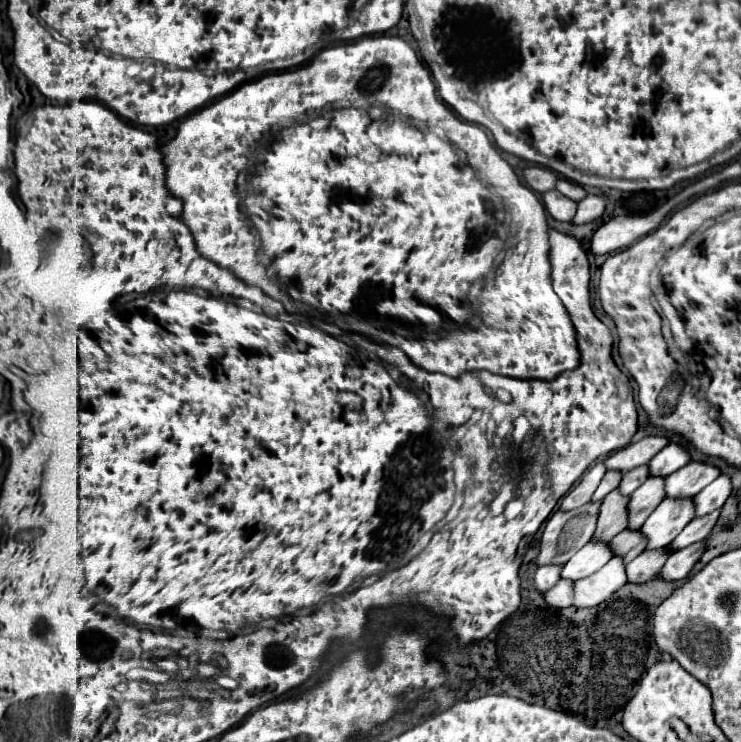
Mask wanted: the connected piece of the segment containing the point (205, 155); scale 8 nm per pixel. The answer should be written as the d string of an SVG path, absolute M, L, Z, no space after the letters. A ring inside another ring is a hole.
M379 34L379 35L372 35L372 36L363 36L363 38L359 38L359 40L353 40L353 42L346 42L346 43L341 43L341 44L339 44L339 45L337 45L337 46L334 46L334 47L332 47L332 48L330 48L330 49L329 49L329 48L328 48L328 49L325 49L325 50L323 50L323 52L320 52L320 53L319 53L319 54L317 54L317 56L315 56L315 58L313 58L313 60L311 60L311 62L309 62L309 64L303 64L303 66L299 66L299 68L295 68L295 70L287 70L287 72L275 72L275 74L267 74L267 76L263 76L263 78L259 78L259 80L253 80L253 82L247 82L247 84L241 84L241 86L239 86L239 88L235 88L235 92L231 92L231 94L227 94L227 96L223 96L223 98L219 98L219 100L217 100L217 102L213 102L213 104L211 104L211 106L207 106L207 108L203 108L203 110L199 110L199 112L195 112L195 114L193 114L193 116L189 116L189 118L185 118L185 120L183 120L183 122L181 122L181 126L179 126L179 132L177 132L177 136L175 136L175 138L173 138L173 140L171 140L171 142L175 142L175 146L169 146L169 148L163 148L163 156L165 156L165 166L167 166L167 188L169 188L169 190L171 190L171 192L173 192L173 196L179 196L179 198L181 198L181 200L183 200L183 220L185 220L185 224L187 224L187 226L189 226L189 228L191 228L191 232L193 232L193 236L195 236L195 244L197 244L197 250L199 250L199 252L201 252L201 254L203 254L203 256L207 256L207 258L209 258L209 260L213 260L213 262L215 262L215 264L219 264L219 266L227 266L227 268L229 268L229 270L231 270L231 272L235 272L235 274L237 274L237 276L239 276L239 278L241 278L241 280L245 280L245 282L247 282L247 284L251 284L251 286L259 286L259 288L263 288L263 292L265 292L265 294L269 294L269 296L271 296L271 297L272 297L272 298L275 298L275 299L276 299L276 300L278 300L278 299L279 299L279 300L280 300L280 301L281 301L281 302L282 302L282 303L283 303L283 305L284 305L284 309L285 309L285 311L286 311L286 312L287 312L287 313L289 313L289 314L292 314L292 315L297 315L297 314L298 314L298 313L299 313L299 314L301 314L301 311L302 311L302 312L305 312L305 308L306 308L306 307L305 307L305 305L304 305L304 304L302 304L302 302L305 302L305 304L309 304L309 306L315 306L315 308L319 308L319 310L321 310L321 312L323 312L323 314L335 314L335 312L355 312L355 310L363 310L363 312L371 312L371 308L373 308L373 310L375 310L375 306L377 306L377 300L381 300L381 298L391 298L391 300L393 300L393 302L395 302L395 304L393 304L393 310L391 310L391 312L389 312L389 314L391 314L391 316L395 316L395 318L401 318L401 320L419 320L419 322L421 322L421 324L423 324L423 326L425 326L425 330L429 330L429 332L435 332L435 330L439 330L439 328L443 328L443 324L445 324L445 328L443 328L443 330L457 330L457 328L461 328L461 326L463 326L463 324L467 324L467 320L469 320L469 316L471 316L471 308L469 308L469 306L467 306L467 304L465 304L465 298L467 298L467 297L468 297L468 294L469 294L469 291L470 291L470 287L471 287L471 286L473 286L473 284L476 284L476 283L477 283L477 282L478 282L478 283L480 283L480 285L481 285L481 286L482 286L482 290L481 290L481 298L479 298L479 312L475 312L475 316L473 316L473 320L471 320L471 322L473 322L473 324L471 324L471 326L467 326L467 328L465 328L465 330L457 330L457 332L449 332L449 334L443 334L443 336L423 336L423 338L419 338L419 336L399 336L399 334L395 334L395 332L391 332L391 330L387 330L387 328L381 328L381 326L377 326L377 324L375 324L375 320L365 320L365 318L363 318L363 320L361 320L361 318L359 318L359 320L353 320L353 330L361 330L361 332L365 332L365 336L369 336L369 338L373 338L373 340L375 340L375 342L387 342L387 344L393 344L393 346L399 346L399 348L403 348L403 350L405 350L405 352L407 352L407 356L409 356L409 358L411 358L411 362L413 362L413 364L417 364L417 366L421 366L421 368L425 368L425 370L429 370L429 372L443 372L443 374L447 374L447 376L459 376L459 374L463 374L463 372L467 372L467 370L491 370L491 372L495 372L495 374L503 374L503 376L511 376L511 378L541 378L541 380L553 380L553 378L557 378L557 376L559 376L559 372L565 372L565 370L573 370L573 368L577 368L577 366L579 366L579 350L577 350L577 340L575 340L575 330L573 330L573 324L571 324L571 320L569 320L569 314L567 314L567 310L565 310L565 306L563 306L563 302L561 302L561 300L559 300L559 296L557 296L557 294L555 294L555 292L553 292L553 284L551 284L551 278L549 278L549 276L551 276L551 264L549 264L549 242L547 242L547 228L549 228L549 226L547 226L547 218L545 218L545 210L543 210L543 206L541 206L541 202L539 202L539 198L537 198L537 196L535 196L535 192L531 192L531 188L527 188L527 186L525 186L525 184L523 184L523 182L521 182L521 180L519 180L519 178L517 178L517 174L515 174L515 172L513 172L513 168L511 168L511 166L509 166L509 163L508 163L508 162L507 162L507 161L506 161L506 160L505 160L505 159L503 159L503 158L502 158L502 157L501 157L501 154L500 154L500 152L505 152L505 150L501 150L501 148L499 148L499 146L497 146L497 142L495 142L495 136L493 136L493 132L491 132L491 130L489 130L489 128L487 128L487 126L483 126L483 124L475 124L475 122L467 122L467 121L466 121L466 120L464 120L464 119L462 119L462 118L461 118L461 117L458 117L458 116L456 116L456 115L455 115L455 114L454 114L454 113L453 113L453 112L451 112L451 107L449 107L449 106L448 106L448 105L446 105L446 104L444 104L444 103L443 103L443 100L439 100L439 98L437 98L437 90L435 90L435 82L433 82L433 76L431 76L431 72L429 72L429 70L427 70L427 68L425 68L425 66L423 66L423 62L421 62L421 60L419 60L419 58L417 58L417 54L415 54L415 50L413 50L413 48L411 48L411 46L409 46L409 44L408 44L408 43L407 43L407 42L406 42L406 41L405 41L405 40L404 40L404 39L403 39L403 38L402 38L402 37L400 37L400 38L399 38L399 36L390 36L390 35L386 35L386 34ZM375 104L385 104L385 106L389 106L389 108L393 108L393 110L395 110L395 112L397 112L397 114L399 114L399 116L397 116L397 114L395 114L395 112L391 112L391 110L389 110L389 108L377 108L377 106L375 106ZM299 116L303 116L303 118L301 118L301 120L299 120L299 122L295 122L295 124L293 124L293 126L291 126L291 128L285 128L285 130L279 130L279 136L275 136L275 140L273 140L273 144L271 144L271 146L269 146L269 148L267 148L267 150L265 150L265 152L263 152L263 156L261 156L261 162L259 162L259 168L257 168L257 170L255 170L255 172L251 172L251 180L249 180L249 192L247 192L247 194L245 194L245 196L243 196L243 208L245 208L245 210L247 210L247 218L249 218L249 220L251 220L251 224L253 224L253 226L255 226L255 228L257 228L257 232L259 232L259 236L261 236L261 242L263 242L263 248L265 248L265 252L267 252L267 254L269 254L269 256L271 256L271 258L273 258L273 266L275 266L275 272L277 272L277 274L279 274L279 276L281 276L281 288L283 288L283 290L285 290L285 292L287 292L287 294L289 294L289 296L291 296L291 298L293 298L293 300L301 300L301 302L294 302L294 301L293 301L293 300L292 300L292 299L291 299L291 298L290 298L290 297L289 297L289 296L288 296L288 295L287 295L287 294L286 294L286 293L285 293L285 292L284 292L284 291L283 291L283 290L282 290L282 289L280 289L280 288L279 288L279 286L278 286L278 284L277 284L277 281L276 281L276 279L275 279L275 278L273 278L273 277L271 277L271 276L267 276L267 270L265 270L265 266L263 266L263 262L261 262L261 260L259 260L259 256L257 256L257 248L259 248L259 246L258 246L258 238L257 238L257 232L256 232L256 231L255 231L255 230L253 230L253 228L252 228L252 227L251 227L251 224L250 224L250 223L249 223L249 221L248 221L248 219L247 219L247 218L245 218L245 216L243 216L243 212L241 212L241 210L239 210L239 204L241 204L241 198L239 198L239 194L237 194L237 176L239 176L239 173L240 173L240 172L241 172L241 171L244 171L244 170L245 170L245 169L246 169L246 168L247 168L247 167L248 167L248 165L249 165L249 164L247 164L247 162L250 162L250 158L251 158L251 154L253 154L253 148L251 148L251 144L255 144L255 140L259 140L259 138L261 138L261 134L265 134L265 132L253 132L253 130L257 130L257 126L265 126L265 122L267 122L267 128L269 128L269 130L271 130L271 128L273 128L273 126L275 126L275 124L279 124L279 122L285 122L285 120L297 120L297 118L299 118ZM215 144L221 144L221 152L215 152Z

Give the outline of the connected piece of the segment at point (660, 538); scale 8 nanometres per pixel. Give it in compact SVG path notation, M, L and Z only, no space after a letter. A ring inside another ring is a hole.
M665 498L641 528L647 538L647 550L669 546L671 540L695 518L693 500L669 500Z

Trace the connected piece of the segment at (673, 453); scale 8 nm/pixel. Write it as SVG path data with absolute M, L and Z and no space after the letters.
M667 444L659 454L649 462L649 476L669 476L675 470L683 468L689 462L689 454L679 444Z

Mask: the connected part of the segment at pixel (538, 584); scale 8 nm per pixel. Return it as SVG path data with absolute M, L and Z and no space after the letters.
M541 566L541 568L537 568L537 572L533 576L535 590L539 594L545 594L559 580L559 572L561 572L561 566Z

